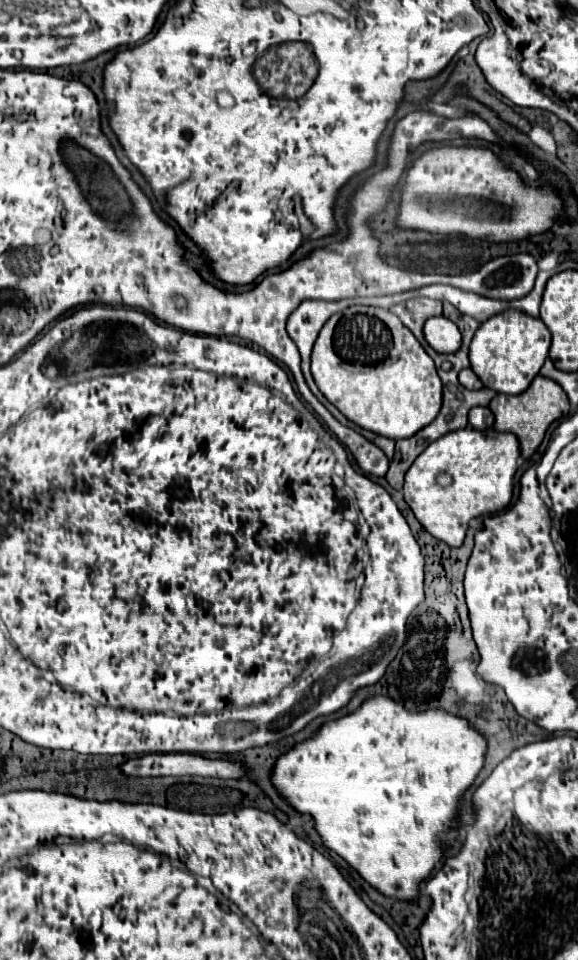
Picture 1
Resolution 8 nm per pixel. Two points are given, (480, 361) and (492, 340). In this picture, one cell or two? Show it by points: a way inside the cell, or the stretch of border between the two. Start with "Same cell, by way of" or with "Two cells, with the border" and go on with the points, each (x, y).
Same cell, by way of (480, 341)

